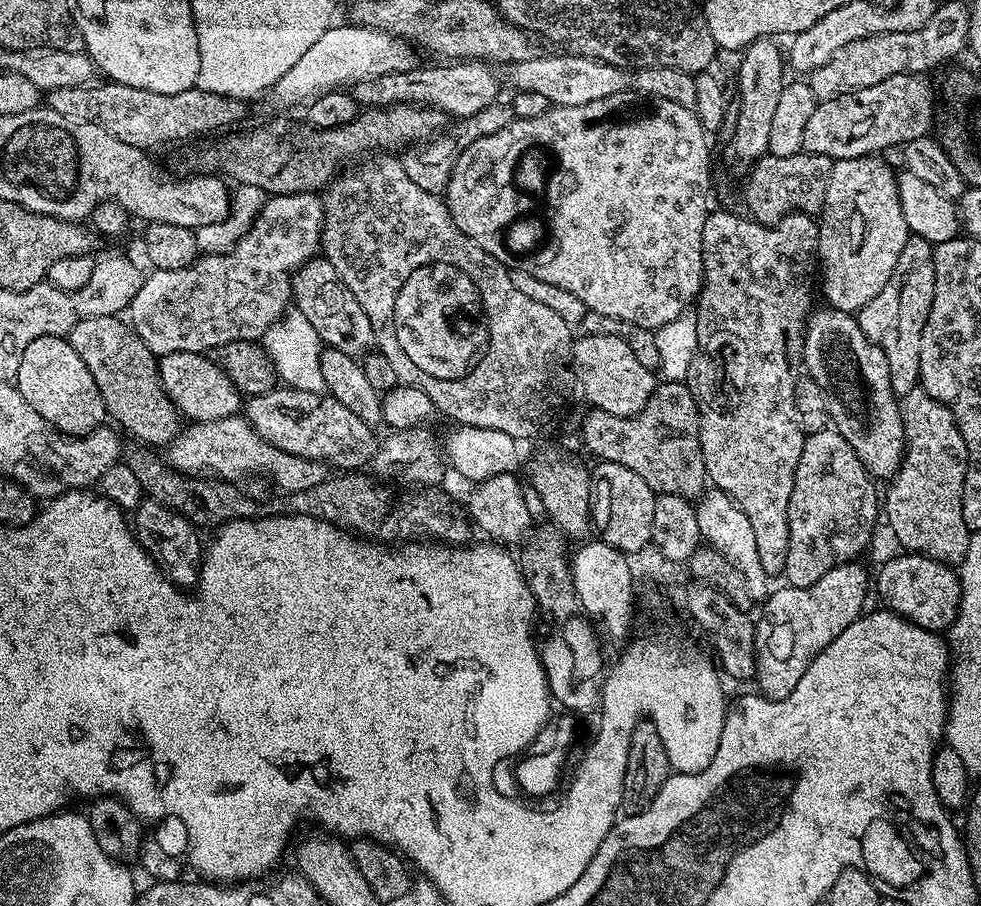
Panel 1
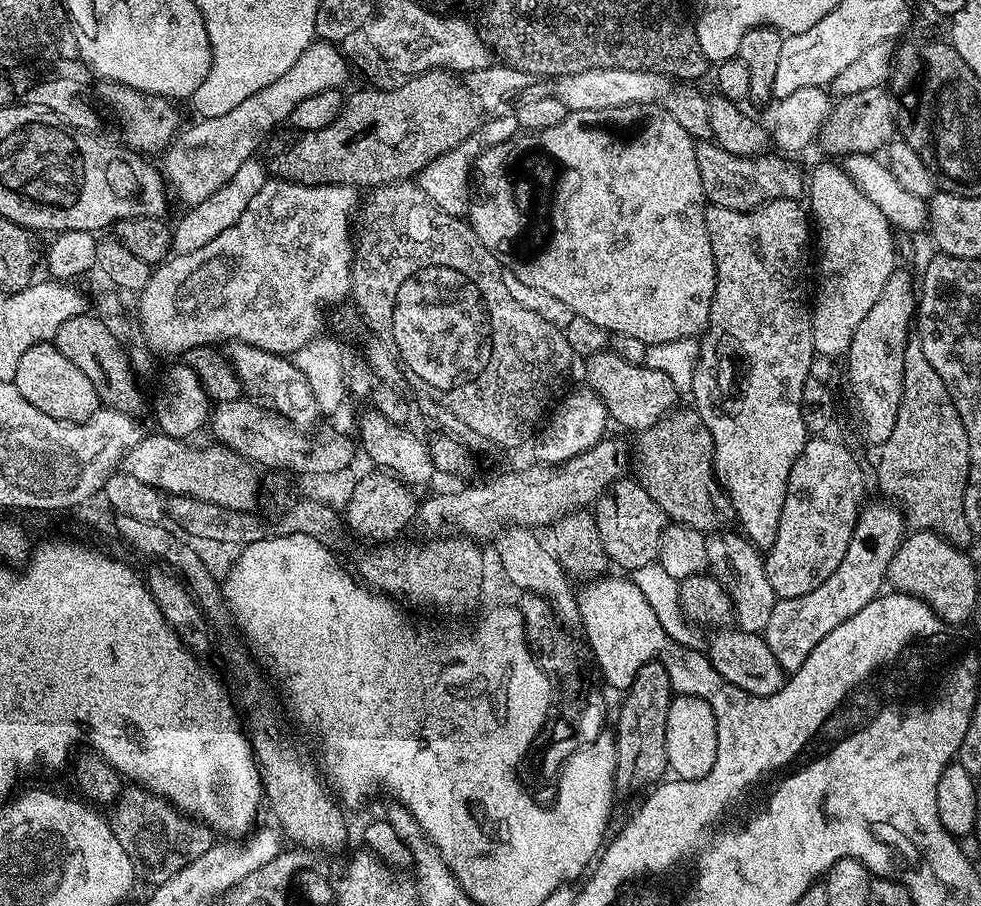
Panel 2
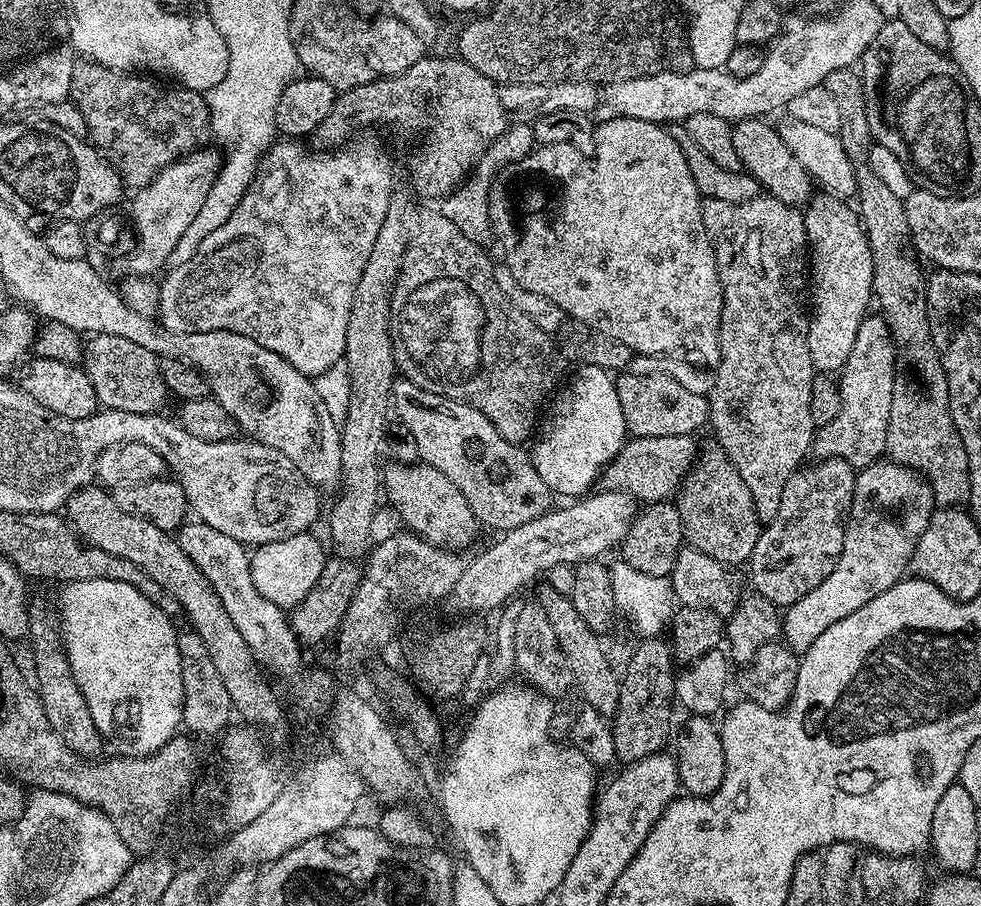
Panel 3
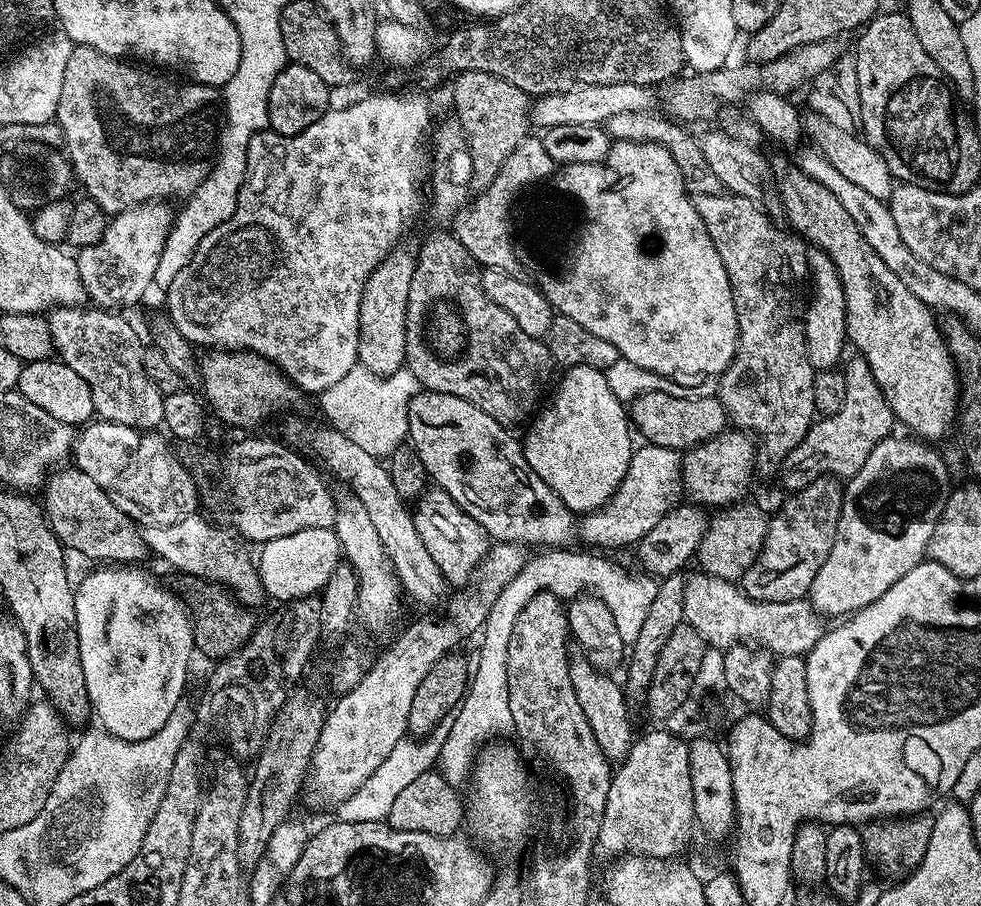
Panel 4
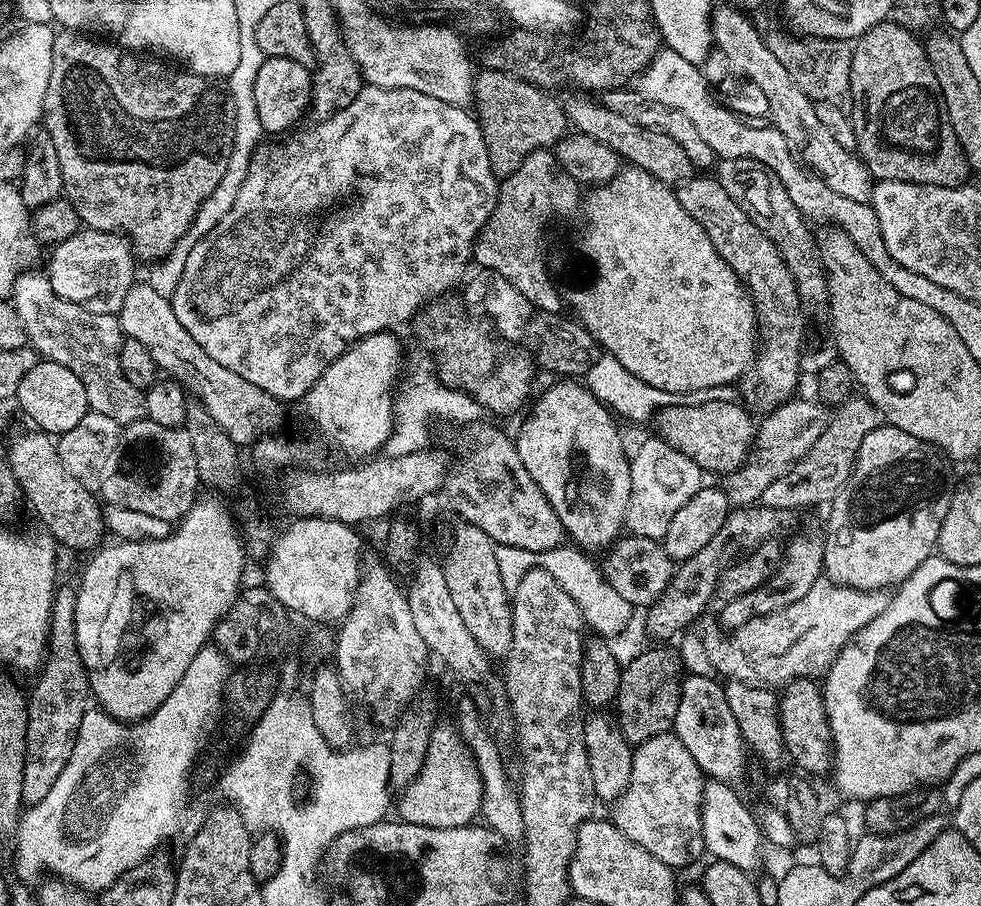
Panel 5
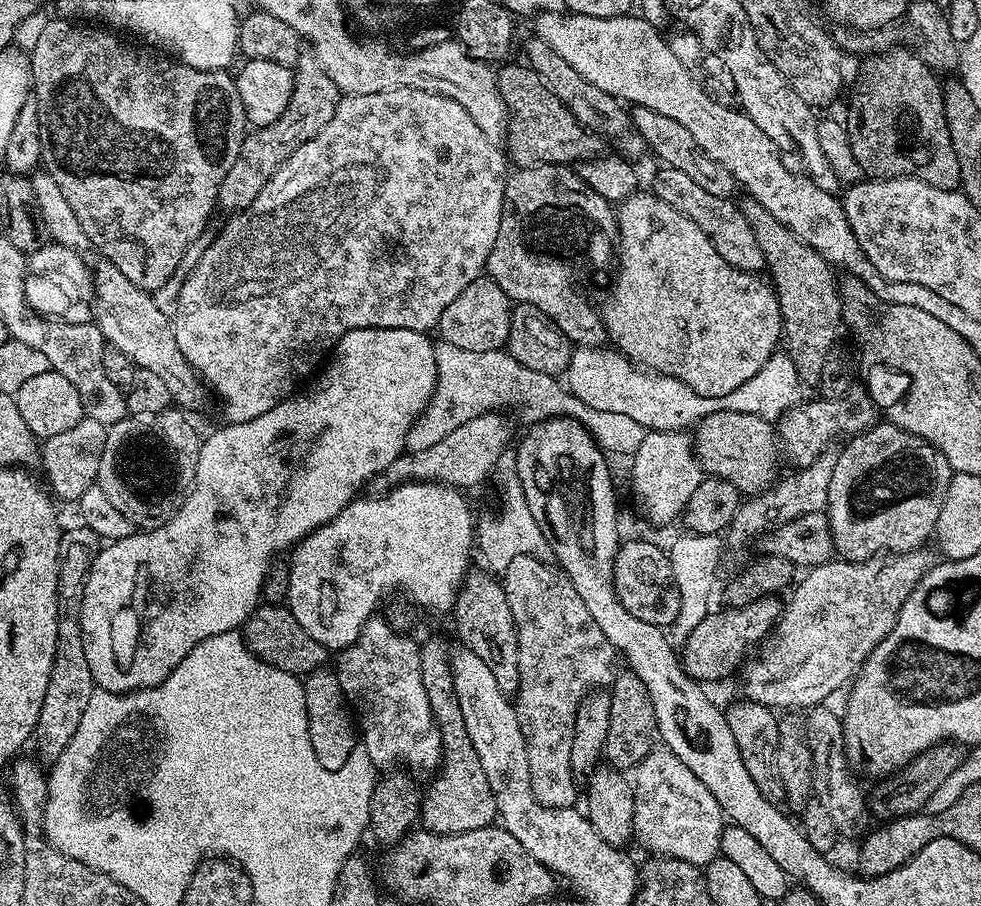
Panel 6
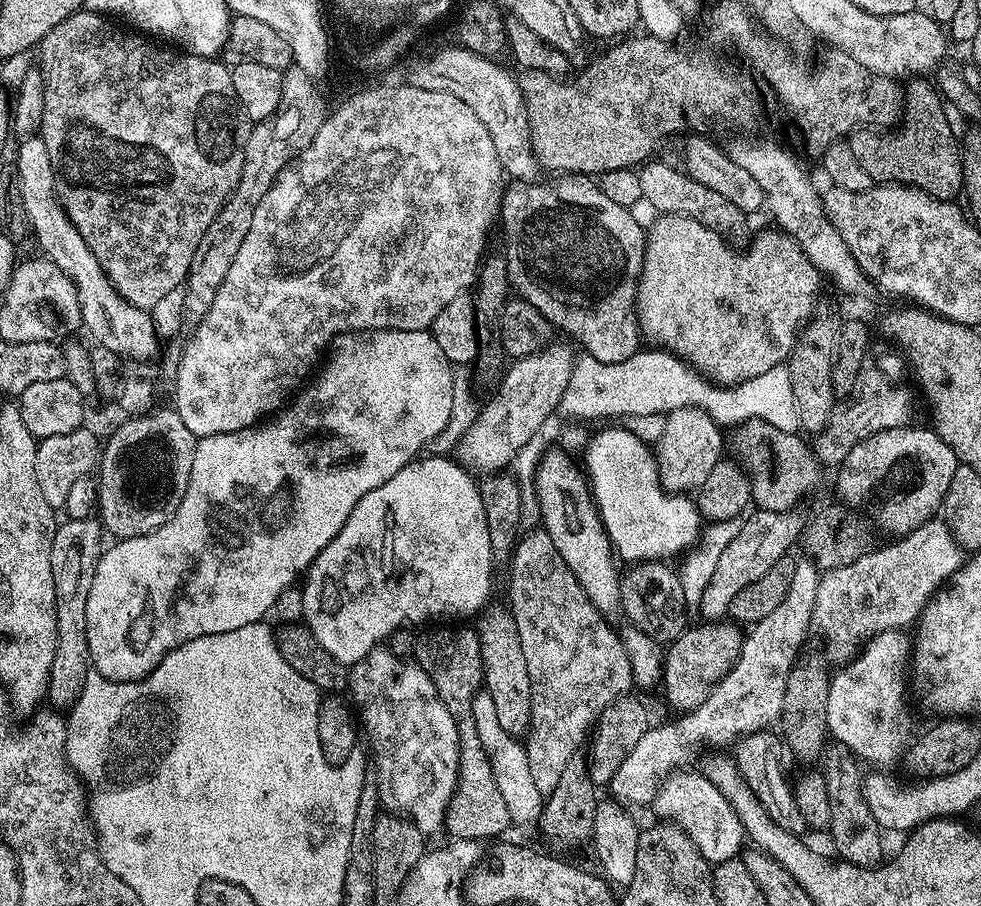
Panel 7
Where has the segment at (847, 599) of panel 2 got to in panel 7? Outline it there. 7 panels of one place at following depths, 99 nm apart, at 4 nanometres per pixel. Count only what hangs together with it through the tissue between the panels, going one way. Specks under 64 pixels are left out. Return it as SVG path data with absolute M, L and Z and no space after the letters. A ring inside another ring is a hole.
M907 426L888 429L858 442L836 473L836 492L849 508L855 508L870 517L877 529L889 532L889 537L899 538L918 530L926 521L933 519L943 509L946 490L954 478L957 458L954 450L934 430L927 427Z

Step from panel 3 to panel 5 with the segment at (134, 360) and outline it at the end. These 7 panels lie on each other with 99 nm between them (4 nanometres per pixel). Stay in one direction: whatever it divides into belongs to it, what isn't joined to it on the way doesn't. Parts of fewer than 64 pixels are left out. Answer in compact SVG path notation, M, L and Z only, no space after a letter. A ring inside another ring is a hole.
M25 270L17 276L16 285L12 288L10 297L10 303L16 309L16 316L24 327L27 343L43 359L58 362L62 366L66 366L66 370L74 370L74 374L78 374L82 386L86 386L86 398L91 411L106 414L106 418L114 418L114 422L121 426L145 419L144 392L139 388L130 386L126 374L122 374L120 347L124 345L126 337L120 328L119 319L107 310L91 312L91 307L75 304L62 298L52 289L52 283L49 280L41 273L39 276L38 273L32 271Z

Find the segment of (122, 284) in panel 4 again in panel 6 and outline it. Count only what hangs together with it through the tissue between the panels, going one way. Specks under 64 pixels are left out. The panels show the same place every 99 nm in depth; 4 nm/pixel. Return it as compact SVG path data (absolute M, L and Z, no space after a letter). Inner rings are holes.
M46 242L27 257L28 273L24 279L24 293L29 306L42 316L65 320L71 324L89 323L94 312L92 268L81 253L55 242Z

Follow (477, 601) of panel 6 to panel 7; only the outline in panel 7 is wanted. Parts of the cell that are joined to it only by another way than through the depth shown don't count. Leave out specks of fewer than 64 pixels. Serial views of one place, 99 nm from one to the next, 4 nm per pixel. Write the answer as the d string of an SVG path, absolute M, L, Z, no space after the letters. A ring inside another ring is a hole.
M496 608L493 612L485 611L479 617L478 631L480 634L480 653L482 654L482 666L484 667L483 687L492 696L494 705L498 709L498 722L502 730L510 735L520 738L532 727L532 691L530 690L530 670L526 670L526 654L522 654L522 638L518 638L516 620L511 611Z

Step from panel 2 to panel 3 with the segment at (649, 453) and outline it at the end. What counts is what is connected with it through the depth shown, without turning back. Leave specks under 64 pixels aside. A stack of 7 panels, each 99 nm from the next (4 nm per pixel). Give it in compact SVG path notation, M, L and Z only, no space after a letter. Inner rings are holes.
M709 443L708 449L701 451L695 464L684 477L683 484L674 497L674 506L678 510L680 520L684 523L684 534L687 543L702 554L710 554L718 563L725 566L743 565L752 556L754 546L762 531L762 518L756 512L754 498L750 498L750 489L742 482L742 474L728 461L728 455L720 449L720 445Z

